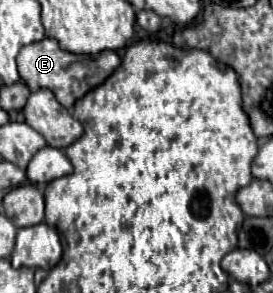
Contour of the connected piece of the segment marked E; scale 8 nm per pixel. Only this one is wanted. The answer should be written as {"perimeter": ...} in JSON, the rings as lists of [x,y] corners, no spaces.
{"perimeter":[[[43,39],[39,43],[31,43],[23,47],[23,51],[19,51],[17,55],[19,75],[27,83],[27,87],[31,91],[43,87],[51,89],[59,99],[59,103],[63,103],[63,107],[67,109],[71,109],[77,99],[81,99],[87,91],[91,91],[91,87],[103,83],[103,79],[107,79],[107,75],[111,75],[111,71],[115,71],[119,63],[121,59],[115,51],[101,51],[99,55],[71,55],[69,51],[63,51],[55,39]]]}

